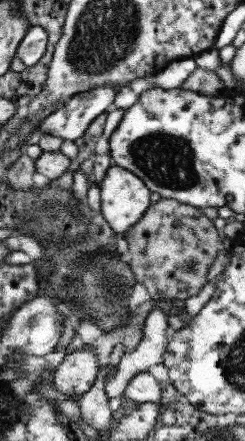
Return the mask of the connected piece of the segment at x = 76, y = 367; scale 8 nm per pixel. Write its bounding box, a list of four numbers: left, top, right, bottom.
[55,345,99,396]

